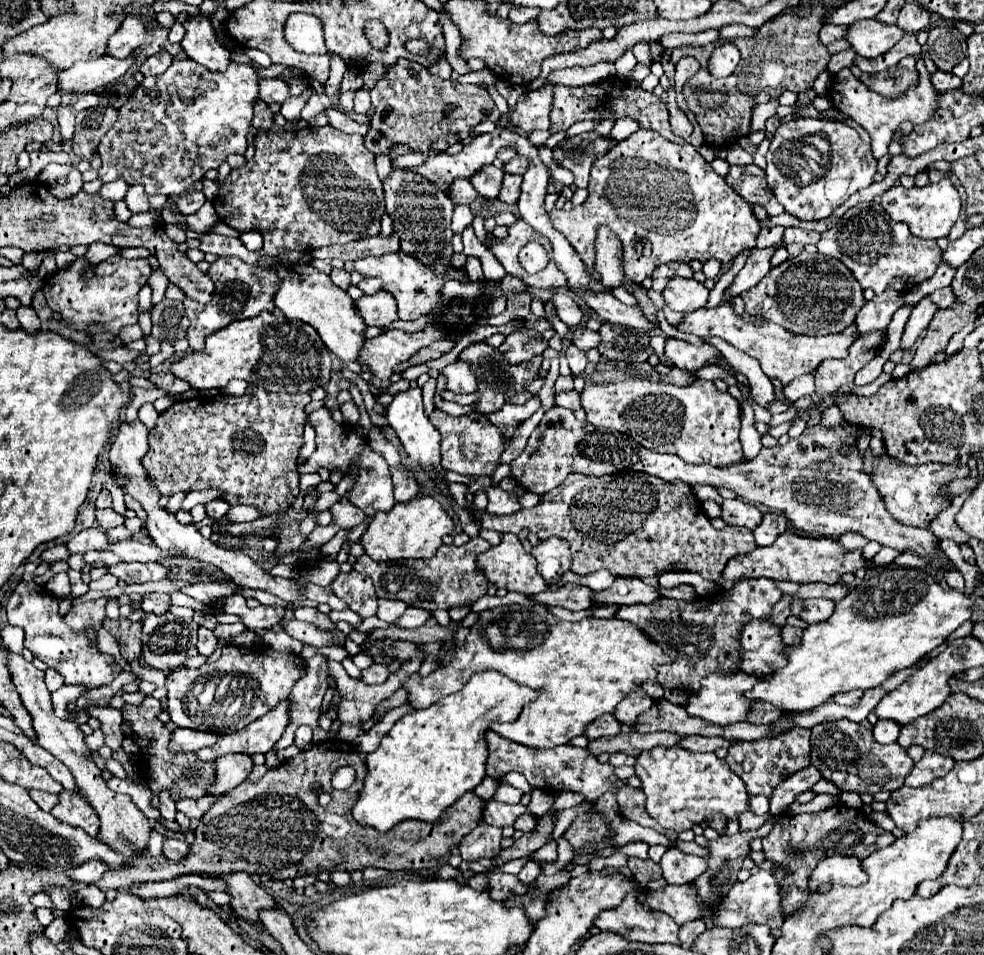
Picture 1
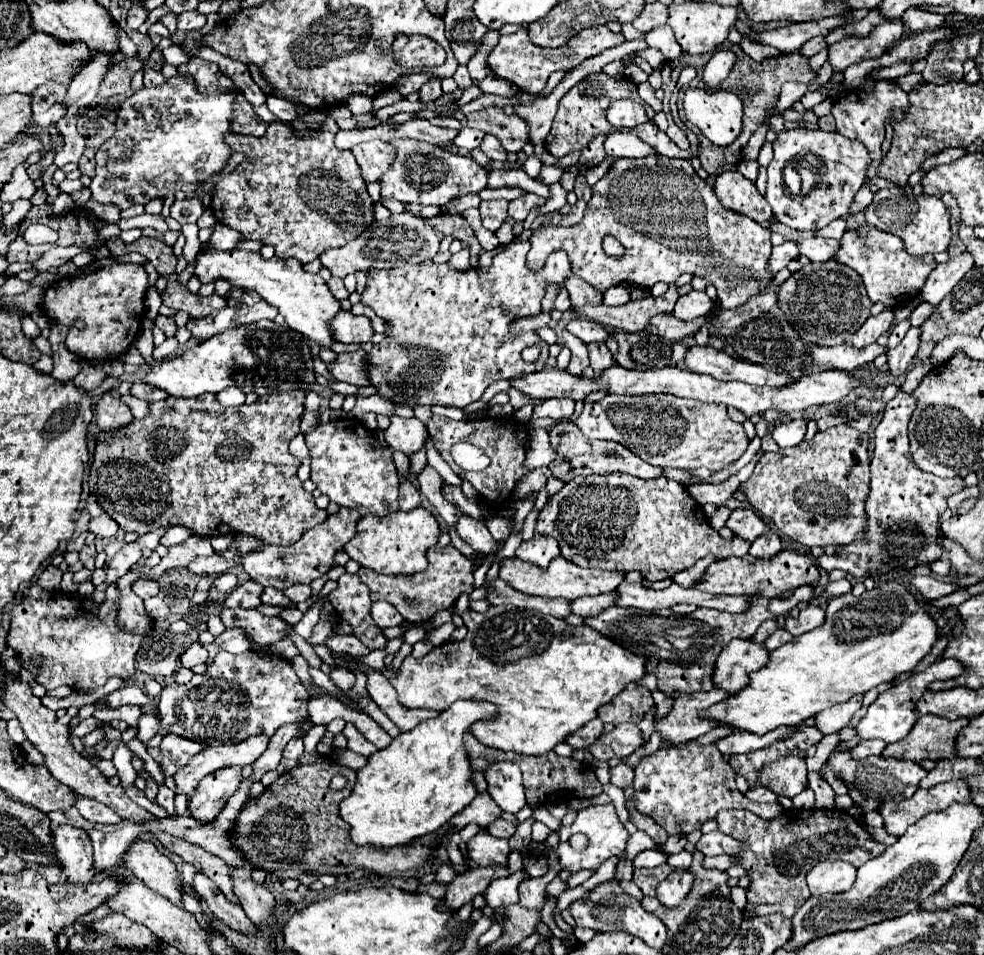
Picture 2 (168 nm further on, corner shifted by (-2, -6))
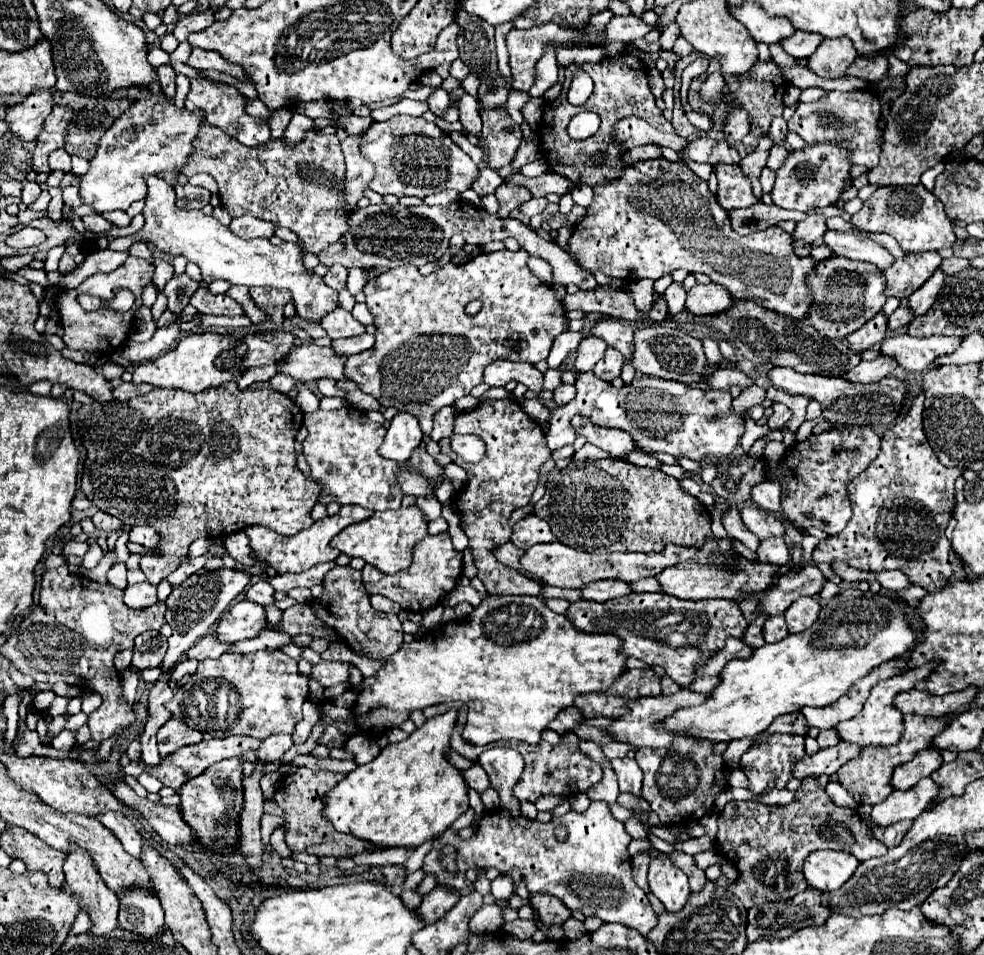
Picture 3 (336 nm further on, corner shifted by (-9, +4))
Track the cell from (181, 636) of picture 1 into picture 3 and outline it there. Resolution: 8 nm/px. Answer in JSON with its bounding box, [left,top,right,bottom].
[132,630,168,670]

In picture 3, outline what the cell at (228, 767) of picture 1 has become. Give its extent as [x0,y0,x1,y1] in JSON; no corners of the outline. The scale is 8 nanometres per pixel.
[180,760,242,852]

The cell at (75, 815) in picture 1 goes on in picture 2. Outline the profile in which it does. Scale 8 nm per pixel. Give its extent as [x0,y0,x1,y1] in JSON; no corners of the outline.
[53,826,97,884]

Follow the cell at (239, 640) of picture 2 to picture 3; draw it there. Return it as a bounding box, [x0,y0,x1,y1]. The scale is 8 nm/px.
[186,634,232,660]

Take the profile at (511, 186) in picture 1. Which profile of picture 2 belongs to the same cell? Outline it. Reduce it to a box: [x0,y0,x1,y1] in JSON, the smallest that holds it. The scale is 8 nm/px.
[509,192,543,222]

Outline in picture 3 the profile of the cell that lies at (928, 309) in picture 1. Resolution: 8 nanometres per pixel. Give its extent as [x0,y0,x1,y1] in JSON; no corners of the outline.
[812,392,966,592]

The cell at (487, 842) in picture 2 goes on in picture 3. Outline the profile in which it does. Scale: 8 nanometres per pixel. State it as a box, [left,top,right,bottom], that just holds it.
[422,748,658,934]

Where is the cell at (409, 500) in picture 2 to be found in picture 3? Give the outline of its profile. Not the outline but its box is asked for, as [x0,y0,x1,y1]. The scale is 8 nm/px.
[416,492,442,520]

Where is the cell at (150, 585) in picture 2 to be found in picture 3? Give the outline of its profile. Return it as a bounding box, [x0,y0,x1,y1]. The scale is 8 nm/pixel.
[124,580,158,608]

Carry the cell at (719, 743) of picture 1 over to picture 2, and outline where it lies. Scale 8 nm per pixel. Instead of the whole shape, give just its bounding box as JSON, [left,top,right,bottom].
[715,726,793,756]

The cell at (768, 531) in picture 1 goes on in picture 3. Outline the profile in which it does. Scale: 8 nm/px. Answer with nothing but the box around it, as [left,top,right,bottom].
[758,536,790,566]

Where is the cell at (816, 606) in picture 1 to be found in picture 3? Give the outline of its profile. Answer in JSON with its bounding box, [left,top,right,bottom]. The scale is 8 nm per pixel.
[784,596,820,634]

